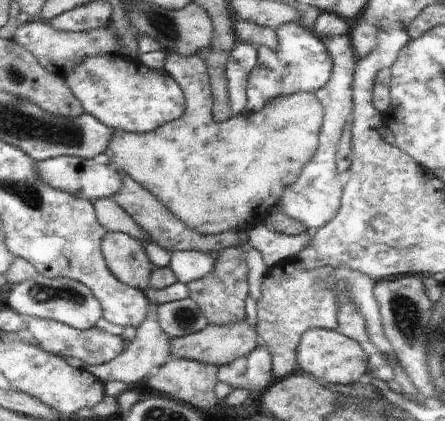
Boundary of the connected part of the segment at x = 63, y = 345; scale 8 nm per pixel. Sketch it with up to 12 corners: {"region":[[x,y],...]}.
{"region":[[22,316],[43,350],[89,366],[115,359],[126,345],[95,327],[78,330]]}

